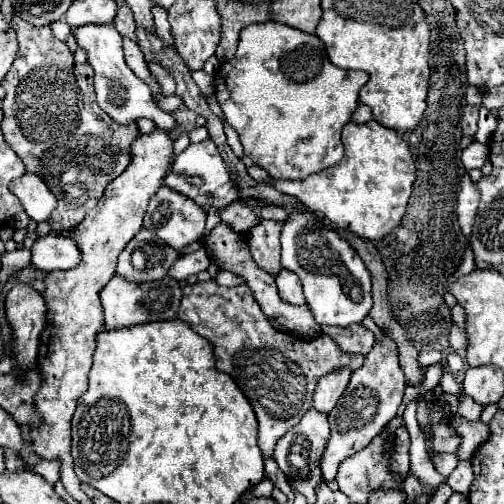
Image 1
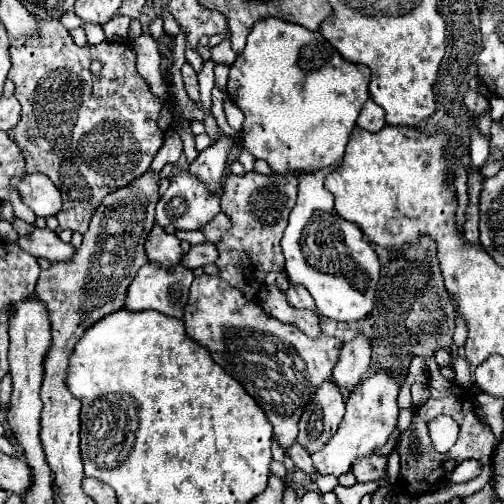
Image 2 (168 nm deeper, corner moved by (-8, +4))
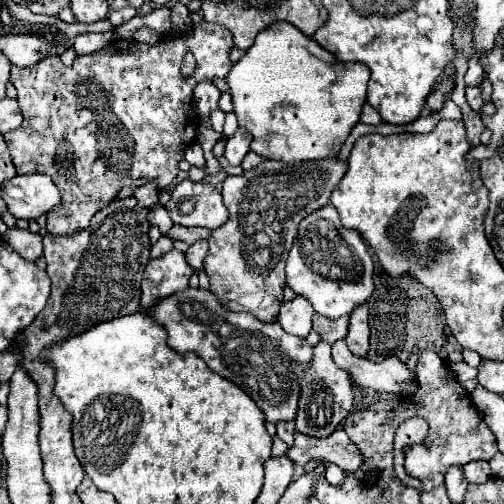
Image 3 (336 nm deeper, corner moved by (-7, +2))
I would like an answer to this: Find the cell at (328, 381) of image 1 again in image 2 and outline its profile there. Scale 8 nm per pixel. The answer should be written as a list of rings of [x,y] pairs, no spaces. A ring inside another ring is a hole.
[[[354,337],[342,345],[338,363],[334,365],[334,383],[340,389],[354,389],[370,365],[368,337]]]

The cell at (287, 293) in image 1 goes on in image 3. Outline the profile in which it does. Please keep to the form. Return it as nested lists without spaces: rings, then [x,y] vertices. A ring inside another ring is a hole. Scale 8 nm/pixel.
[[[295,297],[291,301],[285,301],[279,309],[279,317],[277,321],[281,323],[281,327],[297,337],[307,337],[307,333],[311,331],[311,317],[315,315],[311,303],[305,297]]]

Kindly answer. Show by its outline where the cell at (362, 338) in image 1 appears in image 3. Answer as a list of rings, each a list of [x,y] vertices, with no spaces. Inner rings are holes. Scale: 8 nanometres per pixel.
[[[315,315],[315,317],[313,317],[313,329],[321,335],[323,341],[335,343],[337,339],[345,339],[345,337],[347,337],[349,317],[327,319],[327,317],[323,317],[323,315]]]

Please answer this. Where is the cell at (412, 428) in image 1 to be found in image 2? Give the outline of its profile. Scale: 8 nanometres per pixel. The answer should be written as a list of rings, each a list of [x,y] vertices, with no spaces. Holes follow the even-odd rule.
[[[414,383],[412,385],[412,405],[420,407],[428,399],[428,389],[424,383]]]

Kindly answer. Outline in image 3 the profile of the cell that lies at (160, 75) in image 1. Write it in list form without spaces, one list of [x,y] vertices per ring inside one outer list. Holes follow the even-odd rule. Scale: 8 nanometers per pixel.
[[[199,81],[193,89],[193,105],[199,115],[209,115],[213,109],[217,109],[221,91],[213,87],[211,81]]]

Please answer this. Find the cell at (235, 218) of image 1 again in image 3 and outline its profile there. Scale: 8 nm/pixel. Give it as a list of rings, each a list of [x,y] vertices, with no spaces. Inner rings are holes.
[[[175,225],[167,235],[171,235],[171,239],[179,239],[179,241],[185,241],[185,243],[193,245],[195,241],[209,239],[211,233],[213,231],[205,229],[205,227],[181,227],[181,225]]]

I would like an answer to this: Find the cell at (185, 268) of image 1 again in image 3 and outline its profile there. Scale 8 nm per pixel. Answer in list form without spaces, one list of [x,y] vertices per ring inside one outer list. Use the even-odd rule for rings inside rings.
[[[197,241],[197,243],[193,243],[193,245],[189,247],[189,251],[185,253],[185,259],[187,259],[187,263],[189,263],[195,271],[199,271],[199,269],[203,267],[205,255],[207,255],[207,241]]]

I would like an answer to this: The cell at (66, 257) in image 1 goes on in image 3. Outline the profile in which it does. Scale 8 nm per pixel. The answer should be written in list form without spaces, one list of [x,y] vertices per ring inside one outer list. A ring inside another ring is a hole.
[[[9,229],[5,233],[5,241],[25,259],[35,261],[37,257],[43,255],[43,243],[41,243],[41,235],[39,233],[31,233],[29,229]]]

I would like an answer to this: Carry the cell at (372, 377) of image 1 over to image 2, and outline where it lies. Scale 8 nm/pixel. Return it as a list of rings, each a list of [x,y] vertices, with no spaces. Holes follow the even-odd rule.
[[[378,371],[376,375],[372,375],[370,379],[366,379],[362,385],[358,385],[348,401],[346,401],[346,415],[336,431],[336,435],[326,443],[326,447],[318,453],[312,455],[312,465],[316,469],[318,475],[334,475],[340,477],[342,473],[350,471],[352,461],[362,457],[362,455],[370,455],[376,447],[384,445],[390,437],[390,433],[396,427],[398,421],[398,397],[400,385],[398,385],[398,377],[392,371]]]

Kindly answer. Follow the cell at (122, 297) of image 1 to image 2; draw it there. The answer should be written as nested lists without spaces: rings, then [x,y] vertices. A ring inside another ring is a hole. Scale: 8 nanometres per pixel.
[[[146,263],[140,267],[136,279],[132,281],[126,297],[126,309],[130,311],[144,311],[144,309],[154,309],[158,313],[164,313],[168,317],[180,319],[184,315],[184,305],[188,301],[188,289],[192,285],[192,271],[184,269],[184,265],[174,265],[172,269],[164,269],[164,265],[152,265]]]

